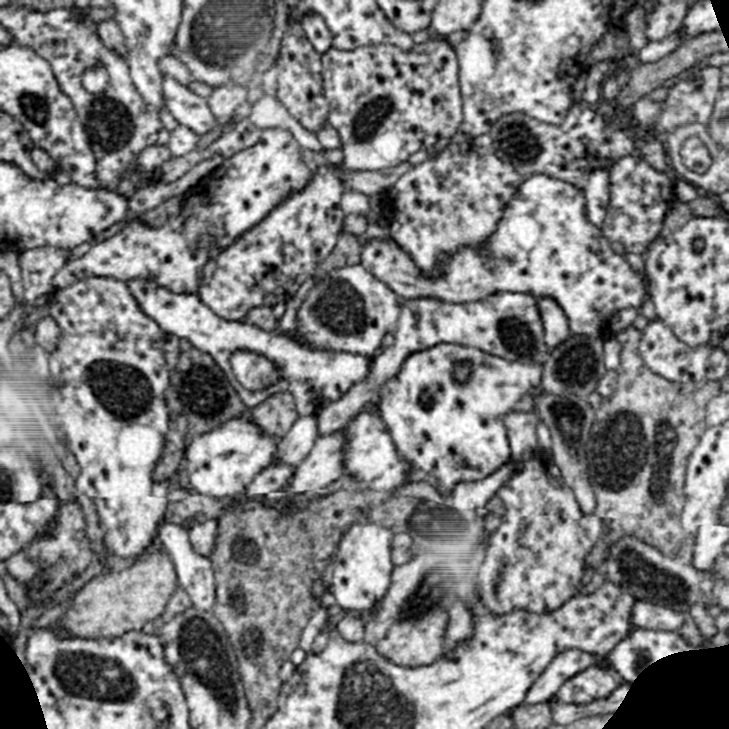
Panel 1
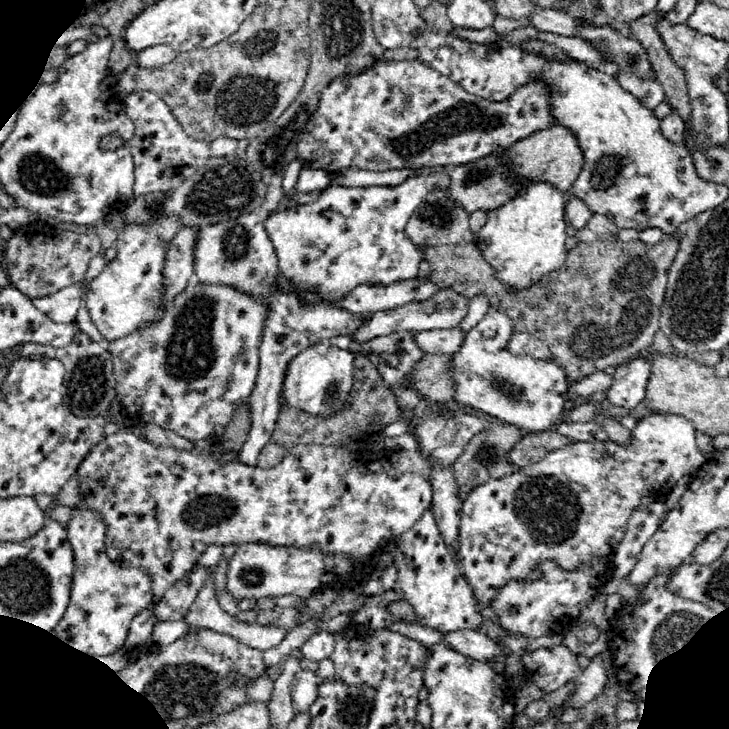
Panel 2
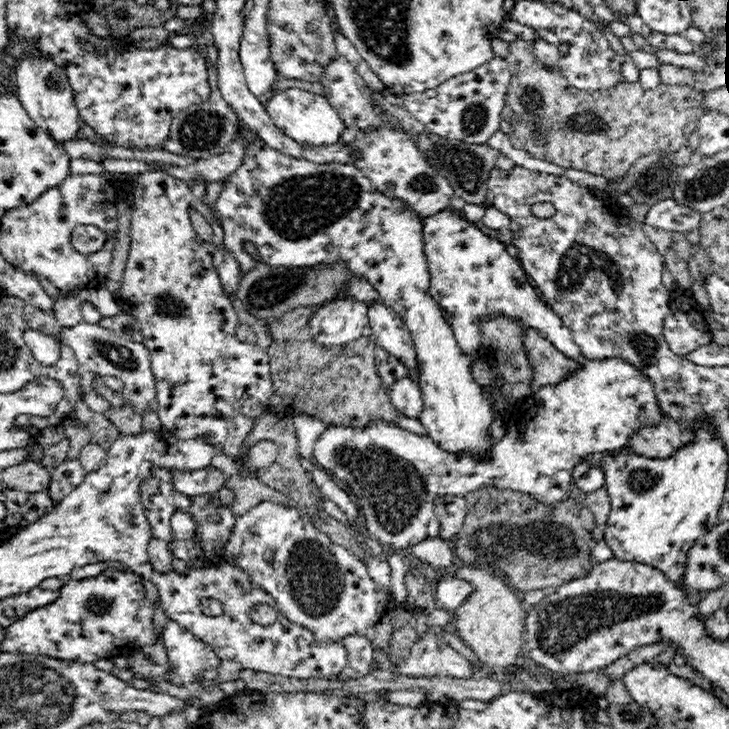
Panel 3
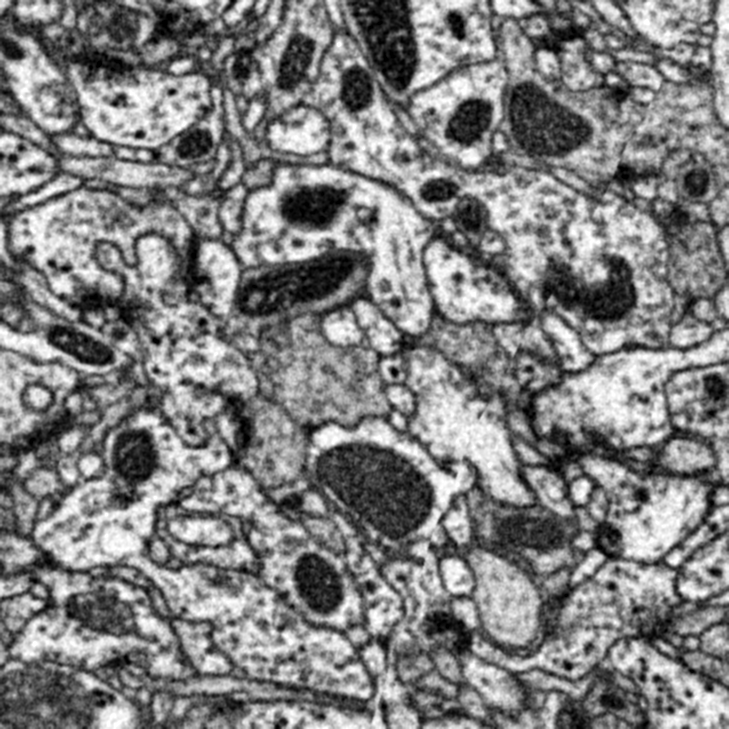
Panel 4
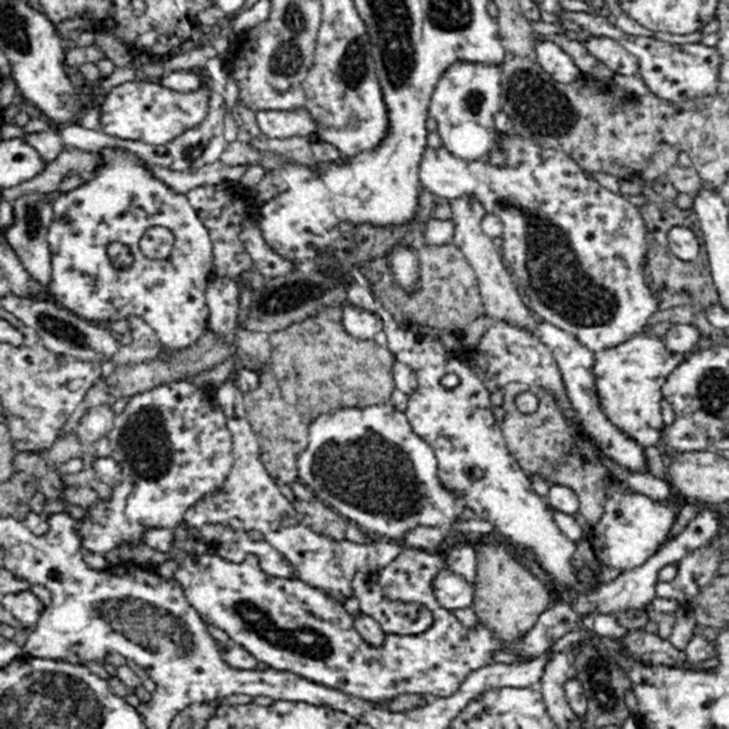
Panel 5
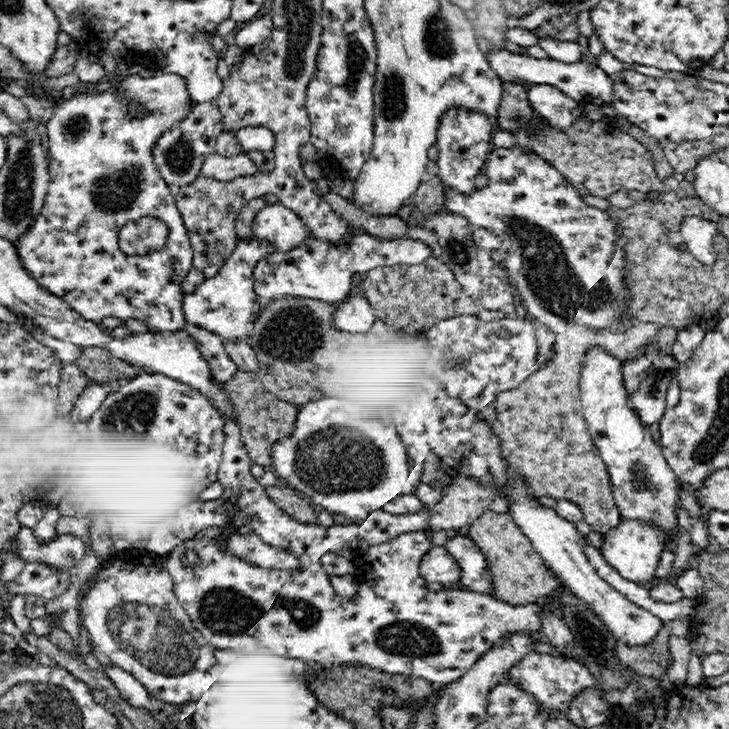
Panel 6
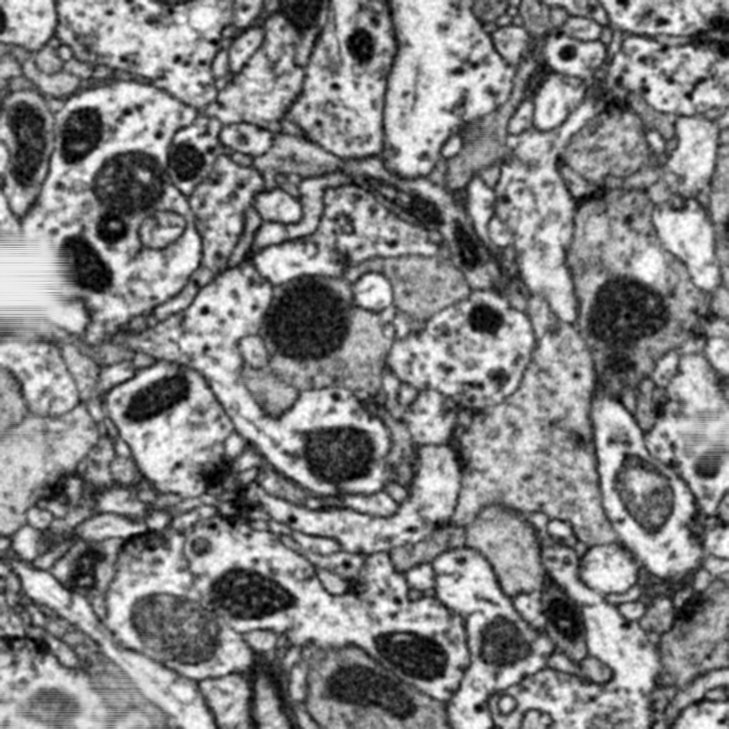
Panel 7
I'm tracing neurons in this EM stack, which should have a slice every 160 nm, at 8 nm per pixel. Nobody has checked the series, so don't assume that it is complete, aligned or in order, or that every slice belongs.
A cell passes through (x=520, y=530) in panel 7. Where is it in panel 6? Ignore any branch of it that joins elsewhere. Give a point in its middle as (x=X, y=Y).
(x=520, y=576)

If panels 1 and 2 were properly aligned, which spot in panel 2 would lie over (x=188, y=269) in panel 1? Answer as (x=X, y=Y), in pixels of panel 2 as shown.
(x=411, y=544)

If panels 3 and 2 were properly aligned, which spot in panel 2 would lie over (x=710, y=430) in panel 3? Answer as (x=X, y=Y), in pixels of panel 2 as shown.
(x=591, y=101)

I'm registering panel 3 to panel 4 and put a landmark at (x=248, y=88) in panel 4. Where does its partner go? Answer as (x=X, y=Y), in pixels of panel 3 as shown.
(x=240, y=76)

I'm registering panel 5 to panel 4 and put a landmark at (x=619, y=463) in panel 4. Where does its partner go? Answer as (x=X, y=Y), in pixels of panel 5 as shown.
(x=611, y=462)

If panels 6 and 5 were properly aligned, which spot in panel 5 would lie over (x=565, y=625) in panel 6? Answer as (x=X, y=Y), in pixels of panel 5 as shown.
(x=561, y=642)

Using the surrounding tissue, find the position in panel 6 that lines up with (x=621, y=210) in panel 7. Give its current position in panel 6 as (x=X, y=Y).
(x=625, y=222)

